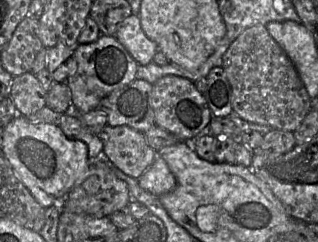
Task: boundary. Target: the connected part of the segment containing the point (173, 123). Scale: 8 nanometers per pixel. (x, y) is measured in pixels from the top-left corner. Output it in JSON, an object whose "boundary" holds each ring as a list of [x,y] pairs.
{"boundary":[[[175,75],[163,76],[153,84],[151,107],[155,125],[174,134],[179,142],[192,143],[199,135],[207,133],[213,118],[207,100],[197,90],[194,82]]]}

